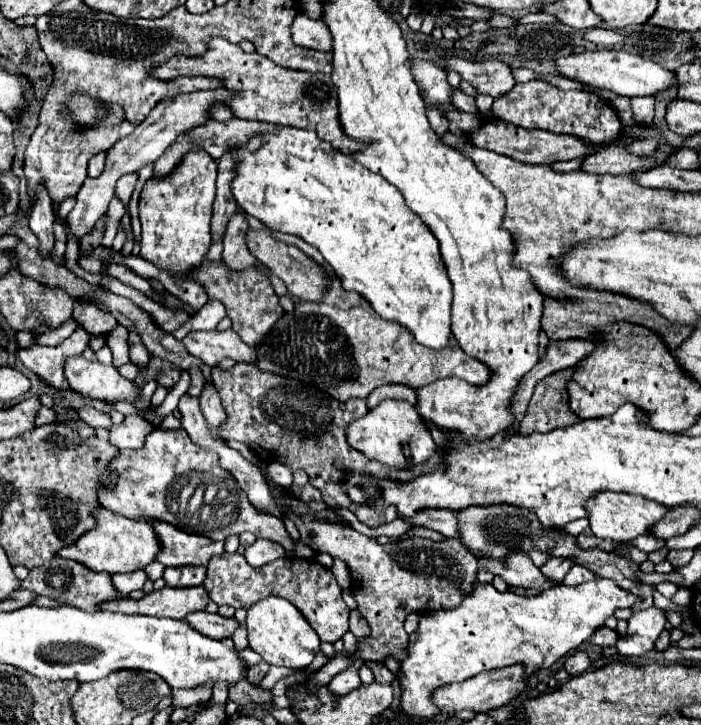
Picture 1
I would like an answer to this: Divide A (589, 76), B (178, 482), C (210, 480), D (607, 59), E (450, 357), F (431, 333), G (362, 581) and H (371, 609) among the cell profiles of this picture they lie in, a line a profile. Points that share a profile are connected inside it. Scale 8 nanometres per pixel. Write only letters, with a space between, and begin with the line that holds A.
A D
B C
E
F
G H

